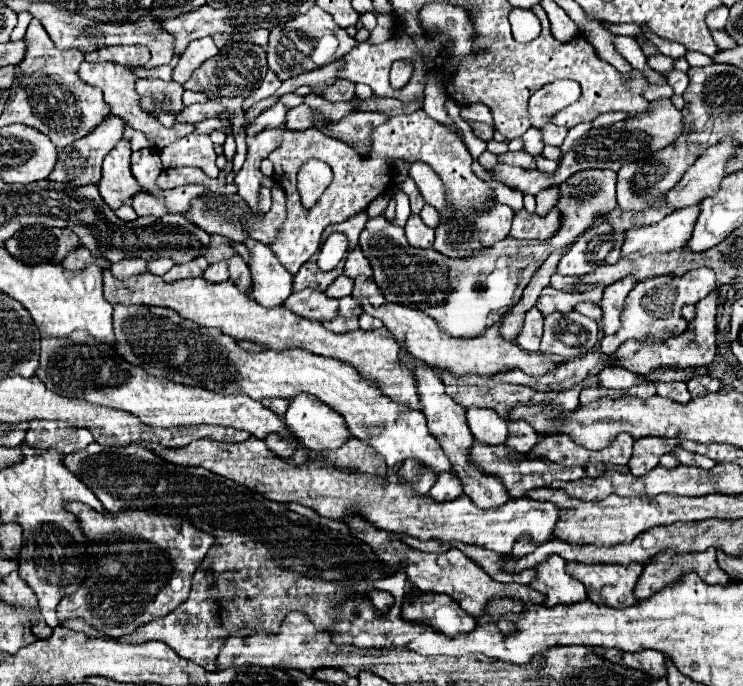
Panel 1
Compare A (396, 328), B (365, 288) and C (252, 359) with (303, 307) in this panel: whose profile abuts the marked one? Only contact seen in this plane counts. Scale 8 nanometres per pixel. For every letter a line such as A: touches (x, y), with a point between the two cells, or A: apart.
A: apart
B: apart
C: apart

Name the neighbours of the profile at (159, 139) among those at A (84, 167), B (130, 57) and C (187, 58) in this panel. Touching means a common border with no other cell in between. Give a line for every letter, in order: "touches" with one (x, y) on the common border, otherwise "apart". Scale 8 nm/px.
A: touches (120, 116)
B: touches (108, 61)
C: apart

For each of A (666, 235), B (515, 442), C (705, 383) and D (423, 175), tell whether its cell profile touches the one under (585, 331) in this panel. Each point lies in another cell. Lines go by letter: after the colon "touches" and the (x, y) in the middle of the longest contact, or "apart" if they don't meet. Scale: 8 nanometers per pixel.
A: apart
B: apart
C: apart
D: apart

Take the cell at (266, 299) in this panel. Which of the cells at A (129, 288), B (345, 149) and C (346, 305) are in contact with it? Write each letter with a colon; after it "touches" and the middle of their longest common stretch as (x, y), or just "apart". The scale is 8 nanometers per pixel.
A: touches (263, 305)
B: touches (280, 261)
C: apart

